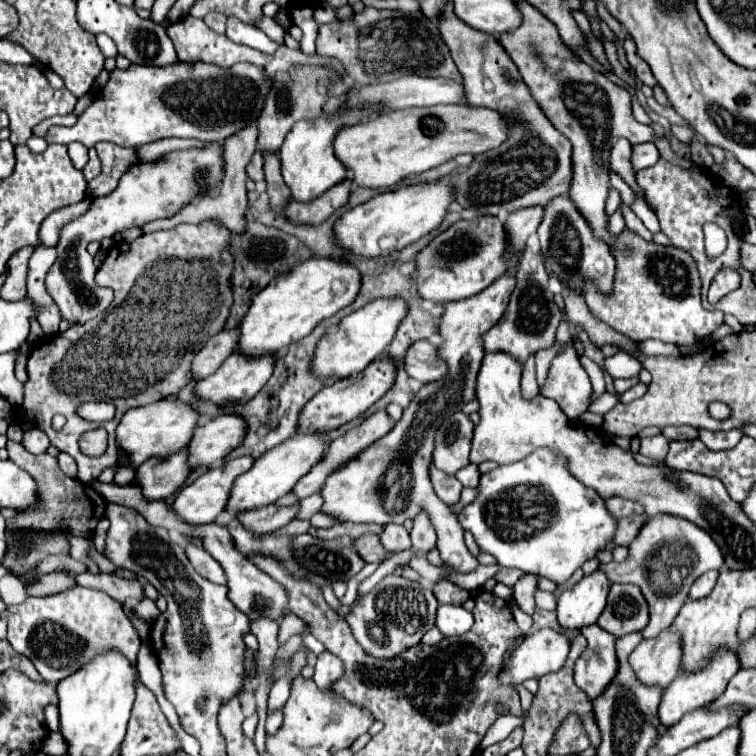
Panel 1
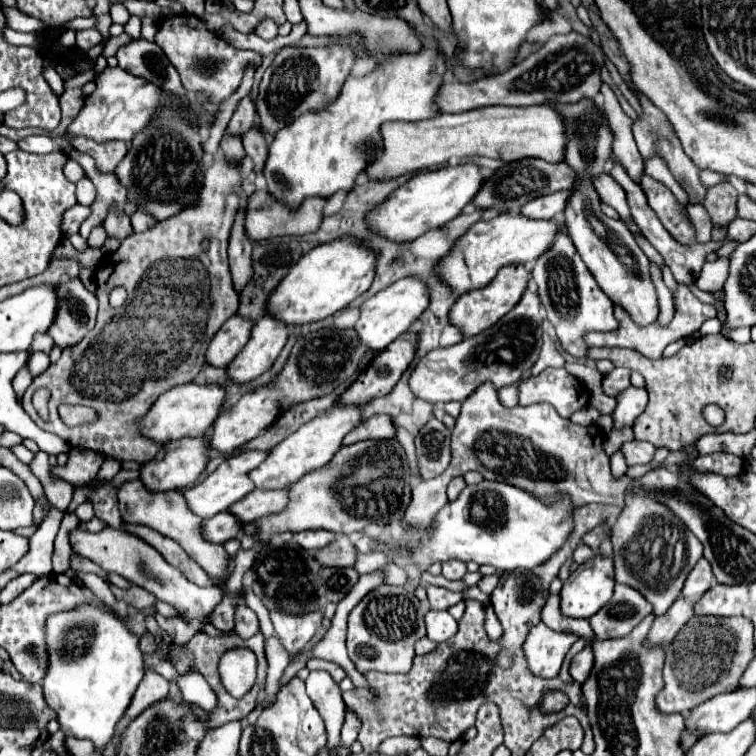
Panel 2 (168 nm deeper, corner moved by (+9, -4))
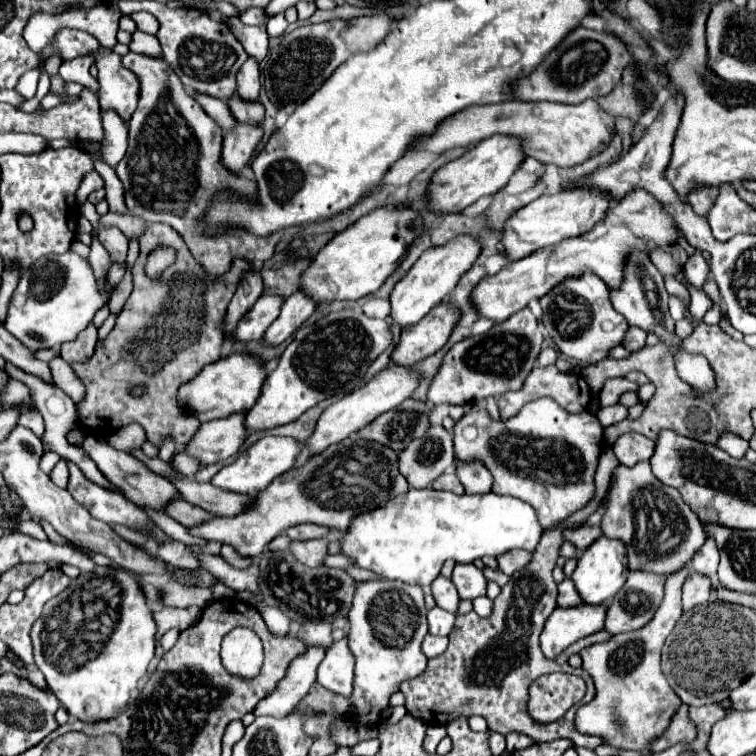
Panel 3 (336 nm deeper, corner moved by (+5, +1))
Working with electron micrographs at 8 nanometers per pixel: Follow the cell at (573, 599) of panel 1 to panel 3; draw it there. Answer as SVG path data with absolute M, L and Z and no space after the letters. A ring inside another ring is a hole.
M600 536L578 558L578 566L576 566L574 574L572 574L572 582L574 582L576 590L578 590L578 594L582 596L582 602L586 602L590 606L598 606L598 604L604 604L604 602L612 600L618 594L618 590L626 582L626 576L628 576L628 562L626 562L624 542Z

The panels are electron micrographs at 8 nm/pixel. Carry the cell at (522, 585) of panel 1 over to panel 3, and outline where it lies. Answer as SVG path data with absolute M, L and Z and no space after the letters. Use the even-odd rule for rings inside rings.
M562 522L544 530L542 540L532 554L532 560L510 576L508 584L494 600L494 614L490 618L480 618L476 612L458 616L456 626L448 636L448 650L442 656L430 658L422 676L416 676L414 680L404 680L400 684L400 692L406 698L406 710L410 716L422 720L426 726L444 726L454 720L454 716L470 718L478 714L488 722L488 728L492 732L498 732L502 736L510 732L520 732L538 743L550 742L556 738L570 738L576 746L590 750L602 744L600 738L580 734L574 728L576 710L594 698L594 684L590 674L582 668L572 668L568 664L568 658L586 646L610 640L610 634L606 630L600 630L592 636L586 636L566 648L566 652L560 654L556 660L546 660L538 644L544 620L556 608L558 592L552 578L552 568L556 566L556 560L560 556L560 546L566 542L562 536L564 530L566 528L562 526ZM550 672L566 672L584 678L586 694L582 702L574 704L560 720L552 724L538 724L528 714L528 688L532 680Z

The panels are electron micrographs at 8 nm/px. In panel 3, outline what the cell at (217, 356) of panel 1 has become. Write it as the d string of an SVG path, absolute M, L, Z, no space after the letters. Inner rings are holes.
M260 296L260 300L250 308L250 312L242 316L242 320L236 324L232 332L234 342L260 340L266 328L276 320L282 302L284 300L278 296Z

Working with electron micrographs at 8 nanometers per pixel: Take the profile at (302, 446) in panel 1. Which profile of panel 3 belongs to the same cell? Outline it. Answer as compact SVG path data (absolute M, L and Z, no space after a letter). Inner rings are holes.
M384 368L378 376L374 376L366 386L350 392L348 396L340 398L338 402L330 404L318 418L316 428L312 432L312 436L304 442L304 446L308 450L312 450L314 454L326 450L330 444L338 444L344 438L348 438L352 432L358 432L360 428L364 428L366 424L370 424L374 418L378 418L380 414L396 408L400 402L404 402L406 398L410 398L410 394L414 392L414 388L418 386L418 374L414 374L410 368Z

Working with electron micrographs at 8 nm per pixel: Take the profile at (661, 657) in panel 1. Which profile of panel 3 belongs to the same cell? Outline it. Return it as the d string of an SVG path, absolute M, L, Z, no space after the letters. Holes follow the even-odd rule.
M692 572L682 584L682 608L690 610L698 604L706 604L710 596L710 578Z

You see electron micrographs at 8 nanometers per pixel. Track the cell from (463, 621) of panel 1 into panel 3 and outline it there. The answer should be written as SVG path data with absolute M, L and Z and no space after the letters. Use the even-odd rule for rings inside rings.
M434 606L432 610L428 610L428 626L430 626L430 634L434 636L448 636L450 630L454 628L456 616Z

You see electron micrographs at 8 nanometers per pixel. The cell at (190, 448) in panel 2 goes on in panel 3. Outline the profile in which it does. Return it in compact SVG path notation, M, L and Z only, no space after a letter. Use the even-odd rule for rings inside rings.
M238 412L228 418L204 422L182 448L182 452L194 456L204 468L234 456L246 436L248 432L244 428L244 412Z

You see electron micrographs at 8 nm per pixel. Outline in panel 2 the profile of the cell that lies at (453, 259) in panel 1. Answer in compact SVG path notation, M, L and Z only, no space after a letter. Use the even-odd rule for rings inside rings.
M502 213L494 219L474 223L470 227L470 233L454 243L450 255L444 257L436 269L456 293L482 289L482 285L490 283L504 265L536 261L552 247L556 235L564 229L566 223L562 219L530 219L526 215Z

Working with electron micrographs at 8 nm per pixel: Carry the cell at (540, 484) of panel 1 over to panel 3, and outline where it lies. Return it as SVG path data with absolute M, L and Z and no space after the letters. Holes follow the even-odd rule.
M410 488L406 496L396 496L386 506L356 516L348 532L340 534L338 540L342 540L342 552L354 558L356 566L368 568L388 580L400 580L406 584L426 588L440 574L444 560L474 562L476 558L482 556L496 558L516 548L534 552L540 538L542 538L542 526L538 524L538 516L534 508L514 496L498 496L494 492L456 496L452 492L440 492L434 488L424 488L424 490Z

